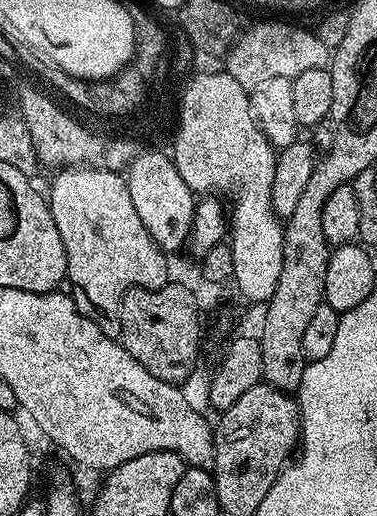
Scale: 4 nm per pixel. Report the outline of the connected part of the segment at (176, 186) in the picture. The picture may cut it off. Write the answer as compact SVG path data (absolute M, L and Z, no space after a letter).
M141 151L128 162L126 180L130 199L134 203L134 211L138 211L138 219L142 219L142 227L150 231L156 246L164 250L165 254L172 255L175 249L183 250L188 244L197 198L192 189L186 187L186 179L178 175L178 167L167 152L148 152Z

